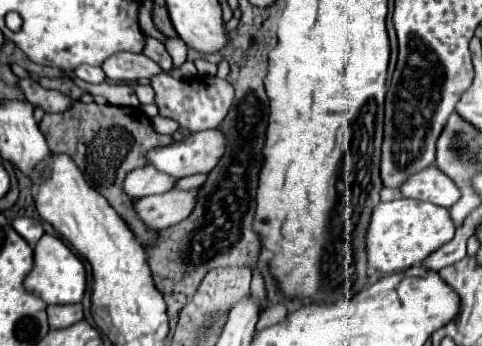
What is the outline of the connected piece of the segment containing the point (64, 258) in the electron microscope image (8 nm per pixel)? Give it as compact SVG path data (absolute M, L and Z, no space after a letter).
M43 234L35 246L35 266L25 278L25 290L39 296L47 304L77 304L83 300L87 288L87 276L83 262L59 240L57 236Z

